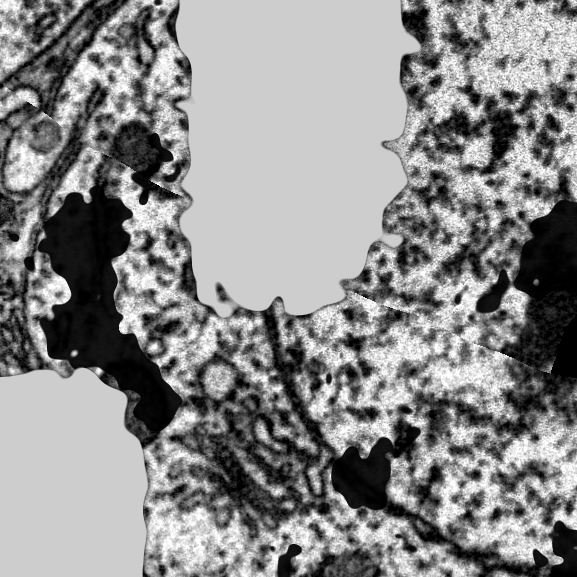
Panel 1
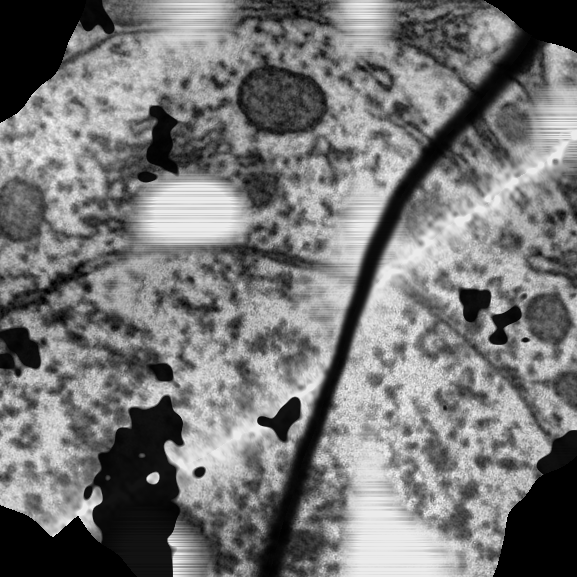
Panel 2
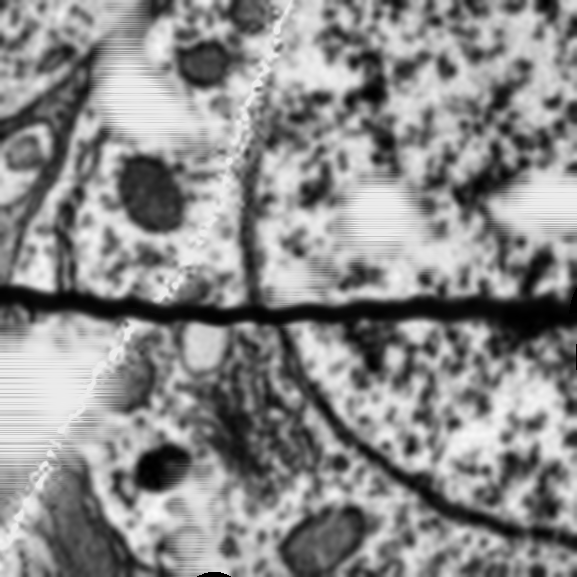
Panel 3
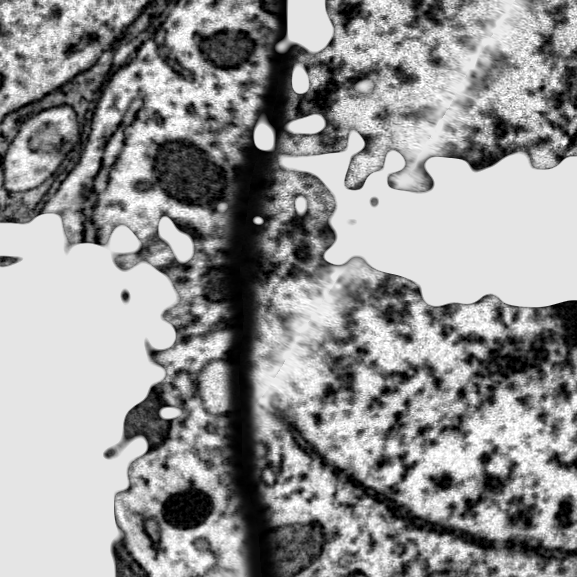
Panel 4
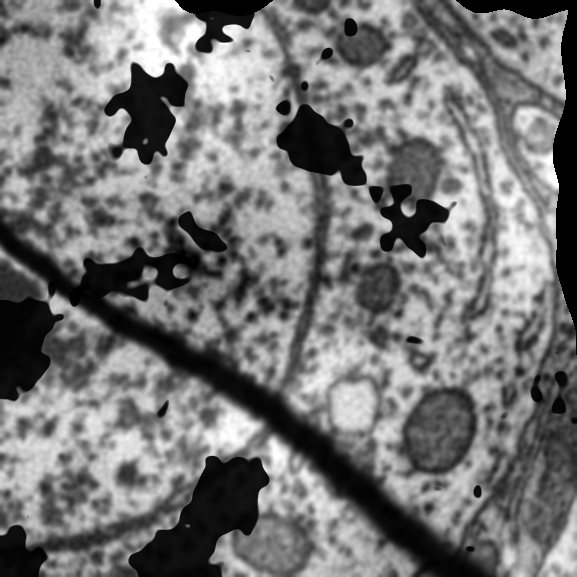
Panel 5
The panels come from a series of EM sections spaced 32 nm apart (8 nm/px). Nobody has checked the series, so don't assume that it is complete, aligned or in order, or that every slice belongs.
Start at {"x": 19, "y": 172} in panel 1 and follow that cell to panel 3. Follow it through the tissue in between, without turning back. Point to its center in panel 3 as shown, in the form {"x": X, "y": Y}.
{"x": 24, "y": 155}

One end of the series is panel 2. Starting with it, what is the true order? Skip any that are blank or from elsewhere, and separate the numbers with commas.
2, 1, 5, 4, 3

